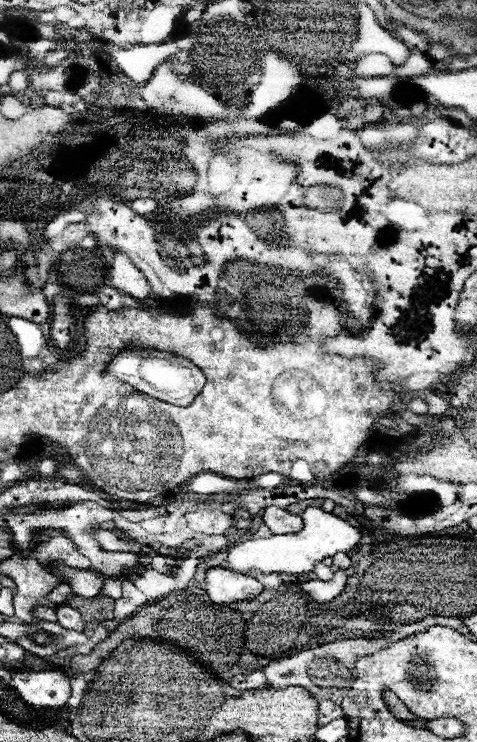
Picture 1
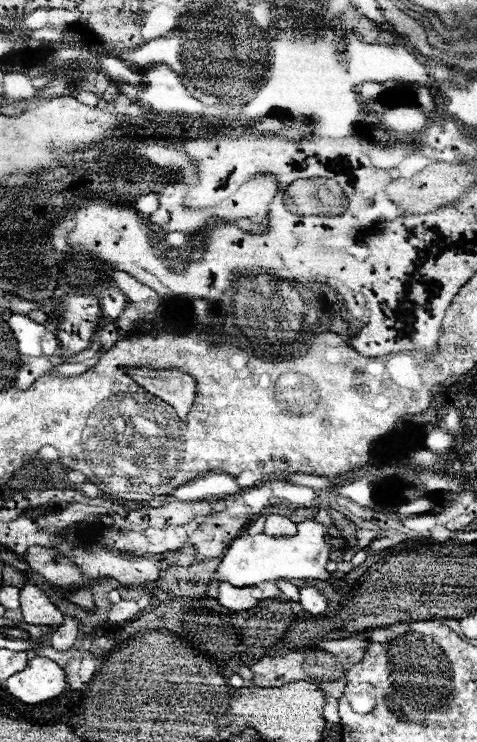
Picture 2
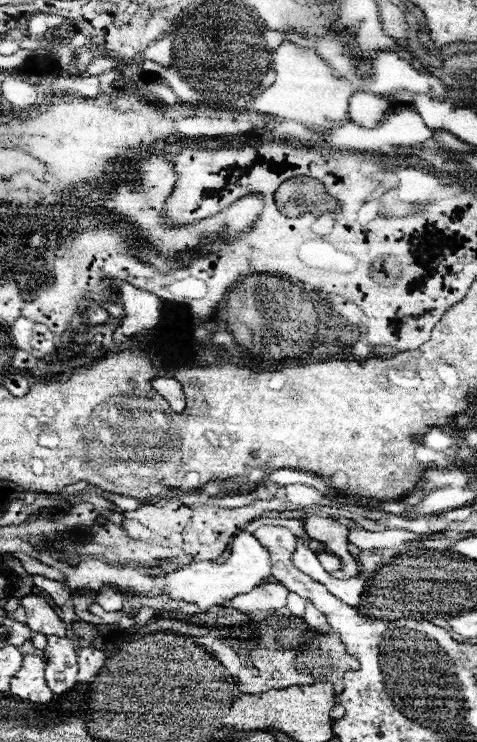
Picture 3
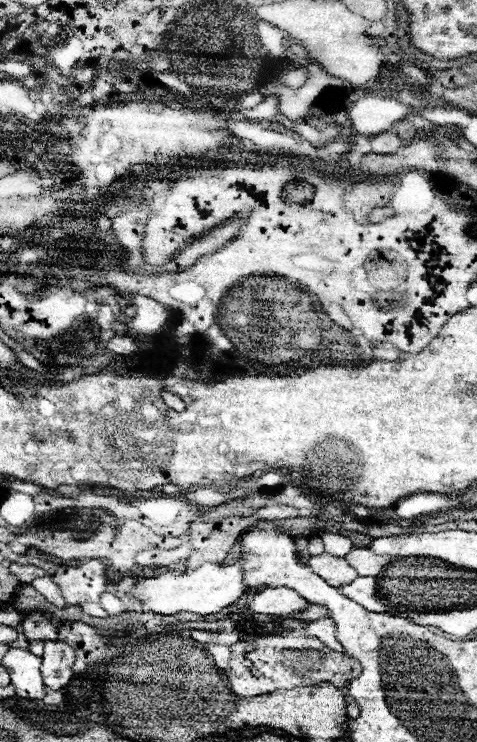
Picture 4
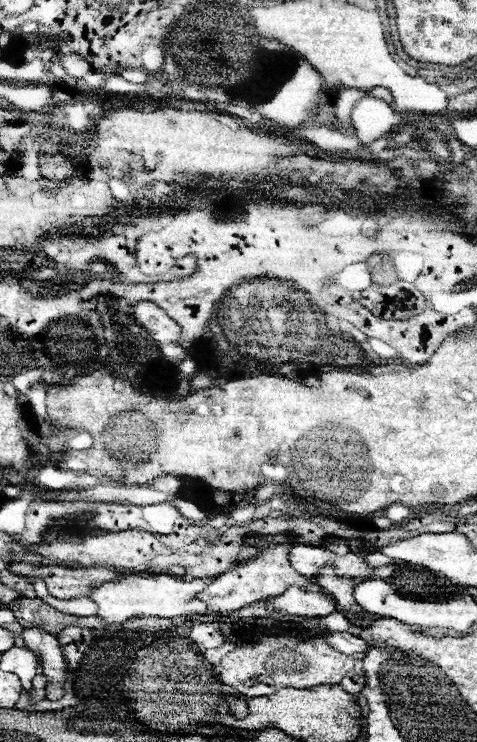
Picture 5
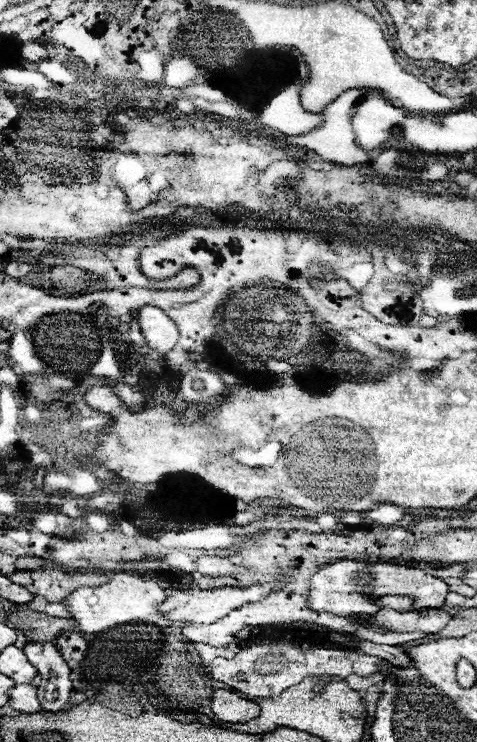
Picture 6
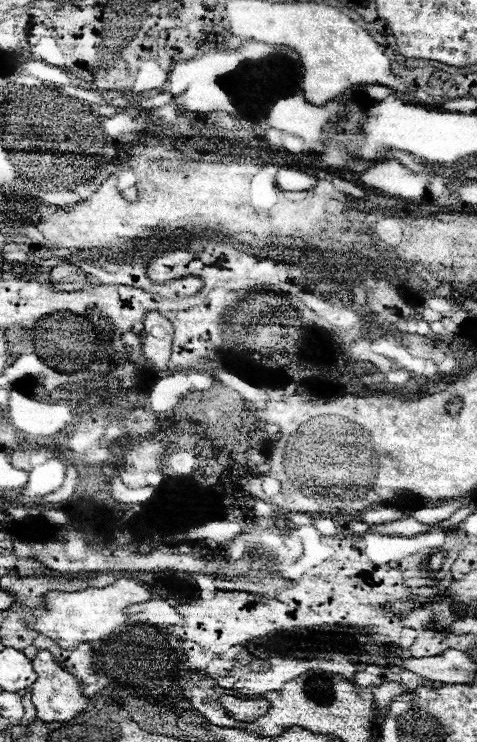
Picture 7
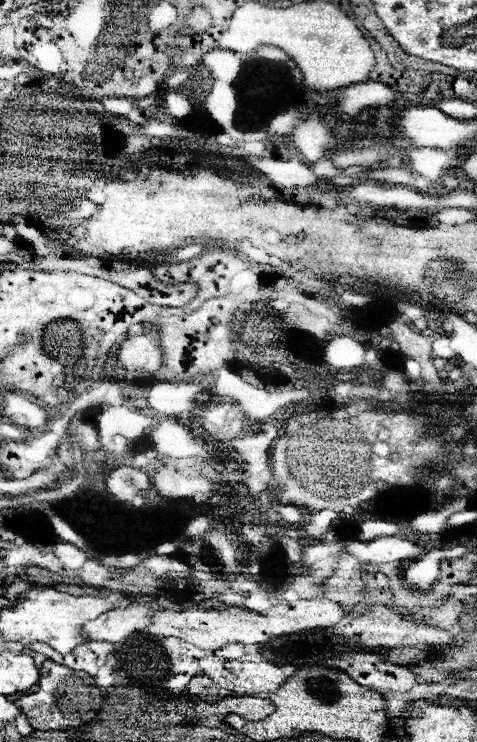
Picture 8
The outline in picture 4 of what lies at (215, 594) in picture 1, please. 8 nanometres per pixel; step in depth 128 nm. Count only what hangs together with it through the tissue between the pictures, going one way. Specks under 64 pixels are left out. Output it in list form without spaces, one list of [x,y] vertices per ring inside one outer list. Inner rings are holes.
[[[264,588],[250,598],[246,610],[270,616],[290,616],[306,608],[306,604],[306,600],[302,600],[296,592],[288,588]]]

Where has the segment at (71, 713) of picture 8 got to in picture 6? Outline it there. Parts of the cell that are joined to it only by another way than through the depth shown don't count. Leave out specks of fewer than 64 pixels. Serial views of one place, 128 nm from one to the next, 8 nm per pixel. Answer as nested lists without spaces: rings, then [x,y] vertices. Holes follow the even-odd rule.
[[[26,642],[24,652],[28,660],[38,668],[42,682],[38,686],[38,700],[46,712],[66,710],[66,702],[72,692],[70,668],[62,660],[56,646],[50,642]]]

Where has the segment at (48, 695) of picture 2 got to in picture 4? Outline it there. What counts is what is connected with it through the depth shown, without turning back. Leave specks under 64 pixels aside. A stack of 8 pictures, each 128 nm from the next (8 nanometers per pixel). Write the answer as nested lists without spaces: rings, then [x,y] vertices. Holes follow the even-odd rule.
[[[10,648],[8,656],[4,656],[4,666],[10,672],[12,686],[16,688],[16,696],[40,700],[46,696],[44,680],[40,674],[40,658],[22,648]]]

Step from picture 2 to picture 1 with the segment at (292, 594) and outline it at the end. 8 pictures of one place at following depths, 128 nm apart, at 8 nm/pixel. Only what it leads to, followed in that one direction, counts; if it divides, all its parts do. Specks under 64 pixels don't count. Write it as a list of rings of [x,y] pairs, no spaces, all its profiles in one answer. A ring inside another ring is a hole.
[[[256,570],[256,572],[252,572],[252,576],[258,578],[264,584],[264,588],[280,588],[284,584],[278,574],[262,574],[262,572]]]

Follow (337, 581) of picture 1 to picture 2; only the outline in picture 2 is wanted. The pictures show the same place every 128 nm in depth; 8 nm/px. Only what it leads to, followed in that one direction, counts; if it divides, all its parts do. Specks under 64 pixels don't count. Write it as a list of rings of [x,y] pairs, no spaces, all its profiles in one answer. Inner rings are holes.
[[[304,586],[300,588],[300,604],[306,612],[316,616],[328,608],[328,598],[316,586]]]

